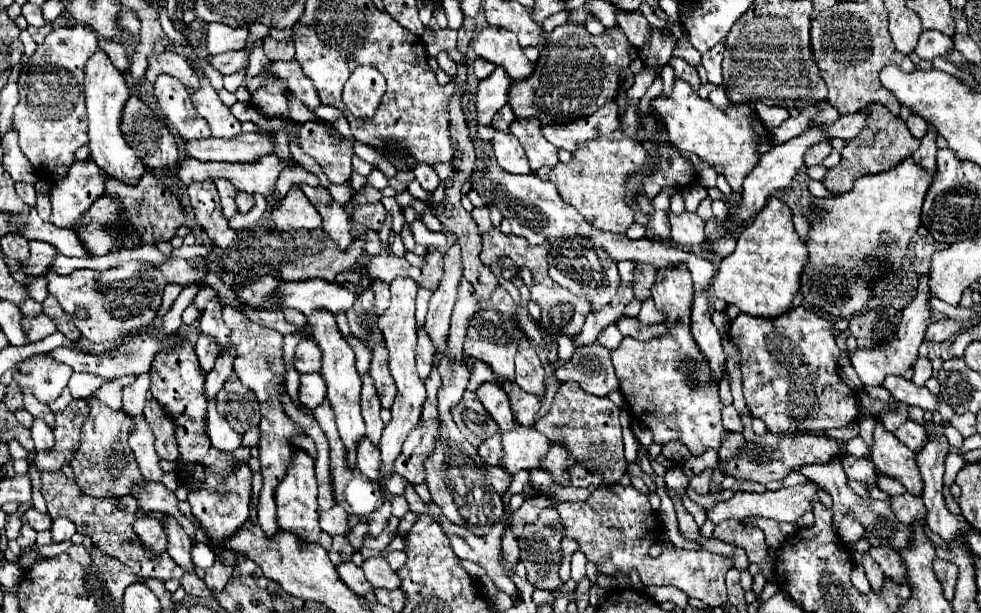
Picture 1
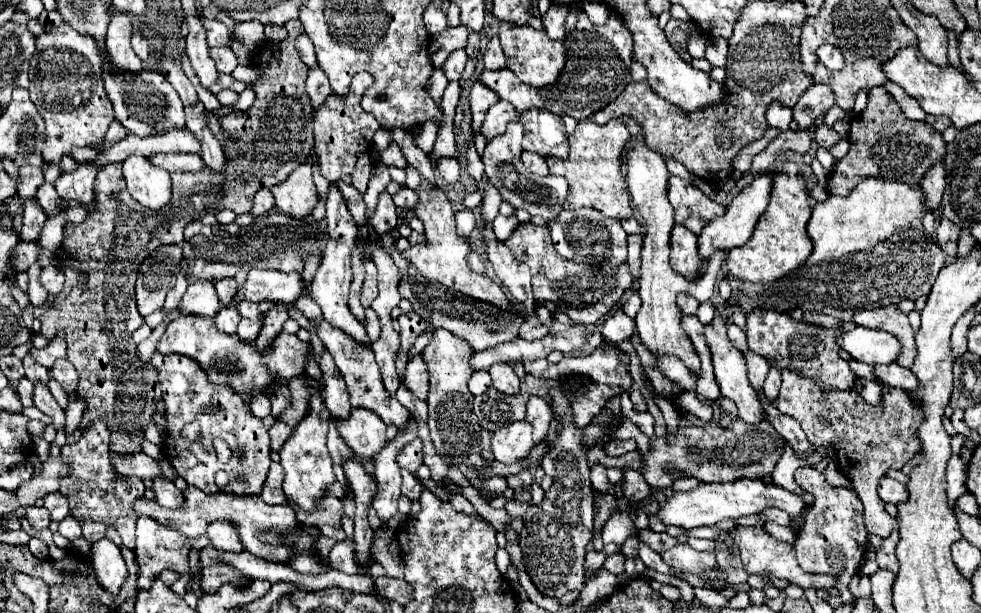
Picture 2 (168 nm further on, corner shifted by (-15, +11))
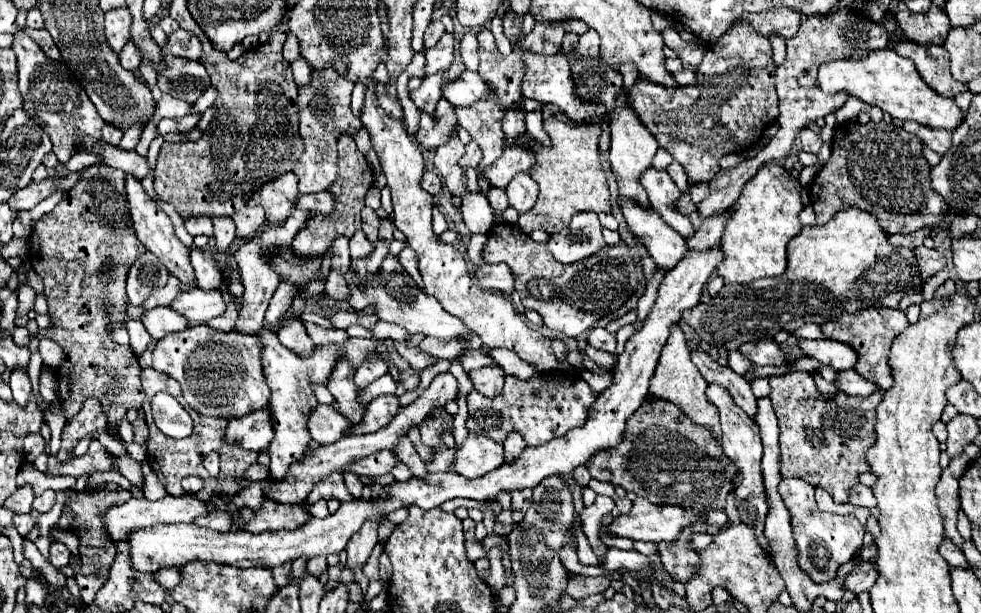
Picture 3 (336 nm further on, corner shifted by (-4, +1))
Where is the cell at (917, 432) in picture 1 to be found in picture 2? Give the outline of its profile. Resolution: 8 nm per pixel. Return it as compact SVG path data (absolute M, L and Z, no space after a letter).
M782 370L782 388L780 394L776 398L776 408L782 414L790 414L794 420L800 422L802 430L806 432L808 440L812 446L826 446L832 444L838 458L846 464L842 464L842 468L846 466L846 478L854 484L856 494L860 494L860 500L864 504L864 520L866 520L866 528L868 534L876 534L880 538L886 538L892 530L896 530L896 518L892 518L886 510L884 510L884 502L880 500L878 492L876 492L876 482L888 472L888 470L900 470L920 448L920 442L916 440L916 432L920 430L920 424L924 424L924 412L920 412L906 396L904 390L900 388L892 388L892 392L882 396L884 406L870 406L862 400L862 396L858 392L824 392L824 388L810 380L800 376L798 372L792 370Z

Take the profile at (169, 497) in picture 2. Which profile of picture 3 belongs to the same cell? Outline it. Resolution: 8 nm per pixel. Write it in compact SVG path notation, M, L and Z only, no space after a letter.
M109 454L111 458L113 458L113 466L117 466L117 472L119 474L123 474L131 484L141 484L143 482L143 472L141 472L141 464L137 462L137 460L133 460L129 454L123 454L123 456L113 456L113 454Z

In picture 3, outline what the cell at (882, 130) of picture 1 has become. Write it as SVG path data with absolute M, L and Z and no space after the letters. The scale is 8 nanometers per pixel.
M869 122L869 124L841 124L837 126L833 134L833 146L831 146L831 158L827 164L817 172L817 176L809 184L809 198L811 206L817 216L817 224L825 226L833 214L839 210L859 208L873 216L877 216L881 230L887 234L909 234L915 230L921 230L925 226L935 226L945 216L945 200L941 194L937 194L929 182L929 162L925 160L921 152L923 144L915 134L905 132L903 128L895 128L893 124L885 122Z

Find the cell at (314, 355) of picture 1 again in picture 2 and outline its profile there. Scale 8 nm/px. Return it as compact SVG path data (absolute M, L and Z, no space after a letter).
M180 316L178 320L172 320L166 326L164 336L158 342L158 352L162 356L170 352L178 352L184 356L190 356L196 360L204 372L208 372L208 378L212 384L226 384L232 390L246 390L250 386L272 386L280 378L290 380L292 376L298 376L306 370L308 356L312 354L312 346L308 342L302 342L298 336L290 336L286 332L280 332L272 344L270 354L260 356L256 352L254 342L240 342L238 336L226 336L216 330L212 318L204 316Z

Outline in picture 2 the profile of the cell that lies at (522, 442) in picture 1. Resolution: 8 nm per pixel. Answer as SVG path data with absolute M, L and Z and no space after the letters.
M526 420L512 422L492 434L492 452L502 464L516 464L516 460L524 460L532 448L532 426Z

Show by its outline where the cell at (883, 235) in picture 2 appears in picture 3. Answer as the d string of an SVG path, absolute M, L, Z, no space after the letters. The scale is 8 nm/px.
M859 208L837 212L837 216L825 226L807 226L787 244L787 270L775 278L753 280L749 284L727 284L717 296L713 306L697 304L683 312L683 320L699 334L699 338L711 340L717 348L739 348L745 342L757 342L761 338L775 338L777 332L787 330L791 322L791 332L807 322L821 324L837 320L843 312L863 310L867 306L887 306L897 308L905 290L909 286L921 288L921 272L913 250L895 248L887 242L887 234L879 228L877 218Z

